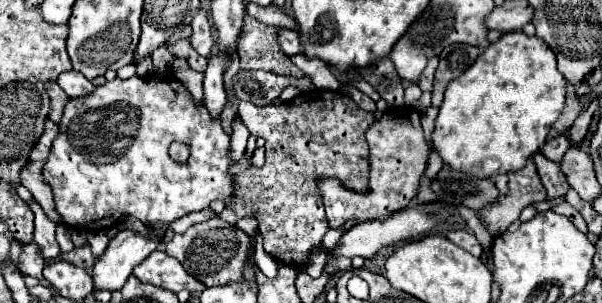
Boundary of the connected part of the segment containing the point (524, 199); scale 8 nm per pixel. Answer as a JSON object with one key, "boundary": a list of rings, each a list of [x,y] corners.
{"boundary":[[[529,159],[527,165],[519,173],[523,177],[531,179],[527,187],[519,185],[519,181],[515,179],[515,173],[509,173],[509,193],[499,199],[499,207],[487,207],[487,209],[479,211],[483,225],[489,229],[489,233],[493,237],[503,235],[507,231],[507,227],[515,219],[519,219],[519,213],[527,205],[533,205],[533,203],[539,203],[539,201],[547,199],[533,159]]]}

